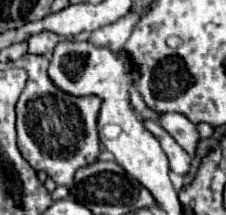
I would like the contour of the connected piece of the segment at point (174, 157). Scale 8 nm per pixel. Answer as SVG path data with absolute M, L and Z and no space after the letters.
M143 120L145 128L159 140L163 152L167 154L169 158L169 168L181 176L185 176L189 172L189 164L191 164L191 156L153 120Z

